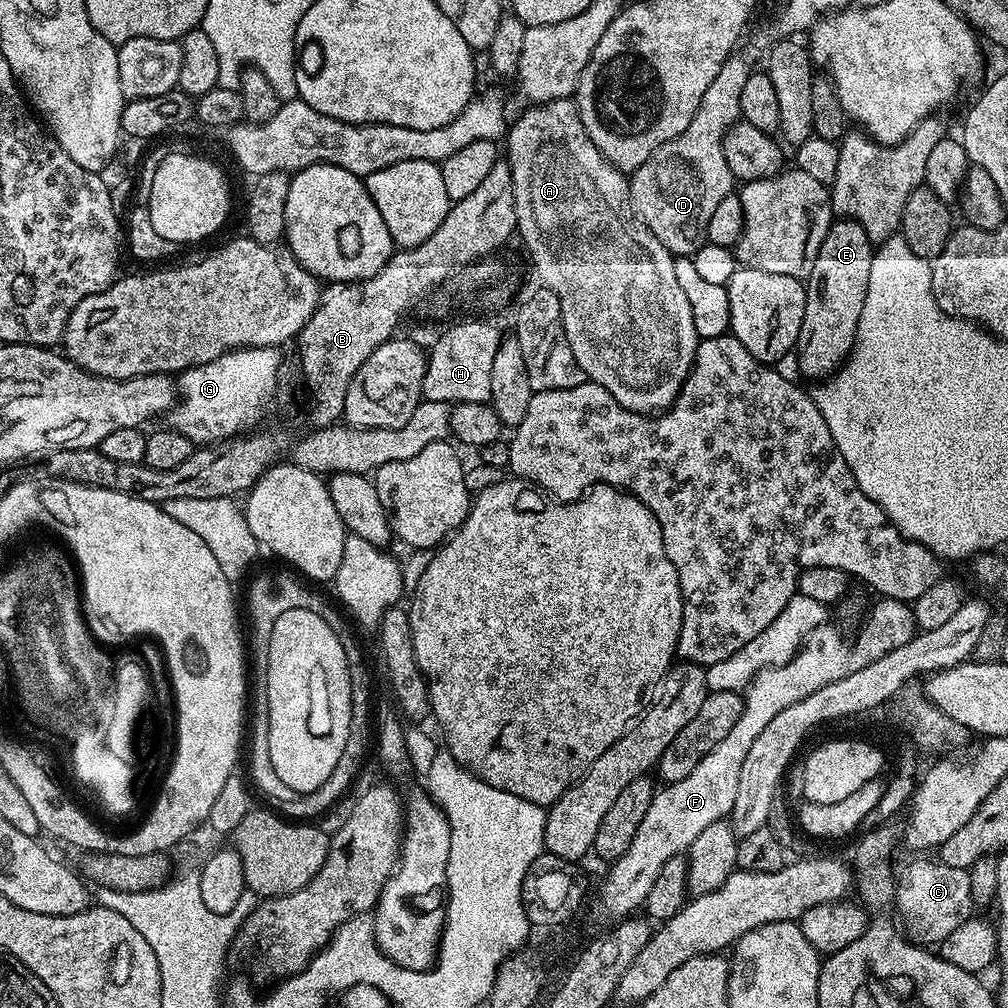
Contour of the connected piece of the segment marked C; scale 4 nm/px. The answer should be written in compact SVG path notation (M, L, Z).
M912 858L898 872L894 884L894 908L900 911L900 916L904 919L903 931L913 941L924 946L936 946L946 938L946 934L950 934L950 930L962 926L962 922L973 915L974 901L967 868L946 866L936 858L924 859L928 858Z

